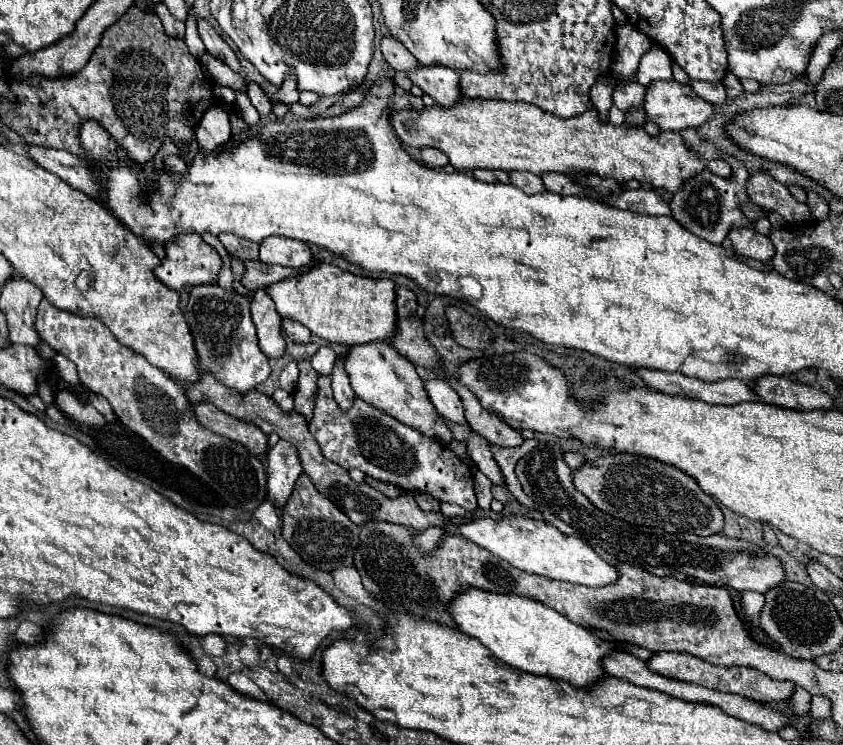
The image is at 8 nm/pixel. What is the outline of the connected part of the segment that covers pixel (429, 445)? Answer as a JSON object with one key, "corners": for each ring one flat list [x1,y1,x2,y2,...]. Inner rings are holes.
{"corners":[[328,376,318,378,316,408,314,418,308,422,308,428,320,444,326,460,340,464,344,470,358,468,366,476,394,484,400,490,426,492,438,502,458,504,464,510,474,510,478,506,474,498,472,472,448,446,416,432,414,428,394,420,392,416,362,402,360,398,354,400,354,406,348,412,342,412,332,398]]}

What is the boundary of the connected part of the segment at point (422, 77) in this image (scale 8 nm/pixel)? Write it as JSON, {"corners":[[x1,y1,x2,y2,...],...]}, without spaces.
{"corners":[[418,64,416,68,408,70,406,74,408,74,412,84,420,86,440,106,452,106,452,104,458,102,460,74,452,72,452,68,444,68,440,64,432,64,432,66]]}

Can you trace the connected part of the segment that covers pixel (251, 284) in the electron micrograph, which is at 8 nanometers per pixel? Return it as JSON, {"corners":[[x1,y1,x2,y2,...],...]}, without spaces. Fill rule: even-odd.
{"corners":[[312,260,308,266,300,268,300,270,292,270,292,268,282,268,282,266,266,266,262,262,250,262,246,264,244,268,244,274,242,274,242,286,250,292,258,290,258,288,266,288,282,278,288,278,288,276,294,276,298,272,306,272,310,266,314,266,316,260]]}

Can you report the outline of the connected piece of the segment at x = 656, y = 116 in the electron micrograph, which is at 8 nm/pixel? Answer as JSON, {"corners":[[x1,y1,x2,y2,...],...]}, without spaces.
{"corners":[[656,80,646,88,644,94,644,102,642,102,644,114,646,114,646,122,654,122,660,130,672,130,672,132,680,132,686,128,696,128,700,124,704,124,710,116,712,116,712,104,702,100,700,96,696,96,696,92,686,86,680,84,676,80]]}

